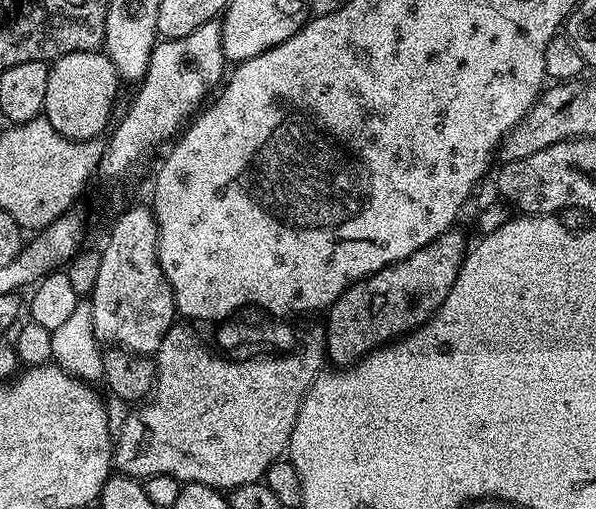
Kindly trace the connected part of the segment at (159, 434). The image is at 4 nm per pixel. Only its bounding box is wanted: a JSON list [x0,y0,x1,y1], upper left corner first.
[113,321,327,493]

